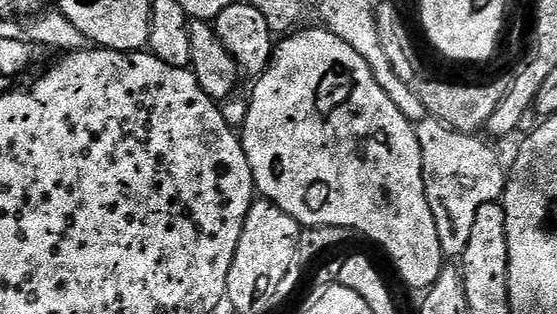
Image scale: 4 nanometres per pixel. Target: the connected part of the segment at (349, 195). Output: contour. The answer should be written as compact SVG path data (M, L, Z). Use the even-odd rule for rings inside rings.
M327 28L319 29L297 29L291 36L281 37L275 43L268 67L255 79L256 87L252 90L252 98L247 99L248 111L242 127L242 141L244 155L246 160L250 160L250 172L254 176L259 197L273 202L278 208L282 208L282 212L294 216L294 220L299 222L301 227L341 226L346 232L357 230L362 237L377 242L388 253L388 258L396 265L401 280L410 289L427 292L444 270L446 259L442 252L442 244L438 244L438 228L434 228L434 212L430 212L430 204L426 200L426 188L422 176L422 148L418 144L416 127L413 122L406 120L406 116L402 116L402 112L398 112L390 96L382 92L382 84L374 80L374 72L370 72L370 64L366 64L366 60L362 60L362 56L358 56L358 52L354 52L354 48L346 44L346 40L334 36Z

